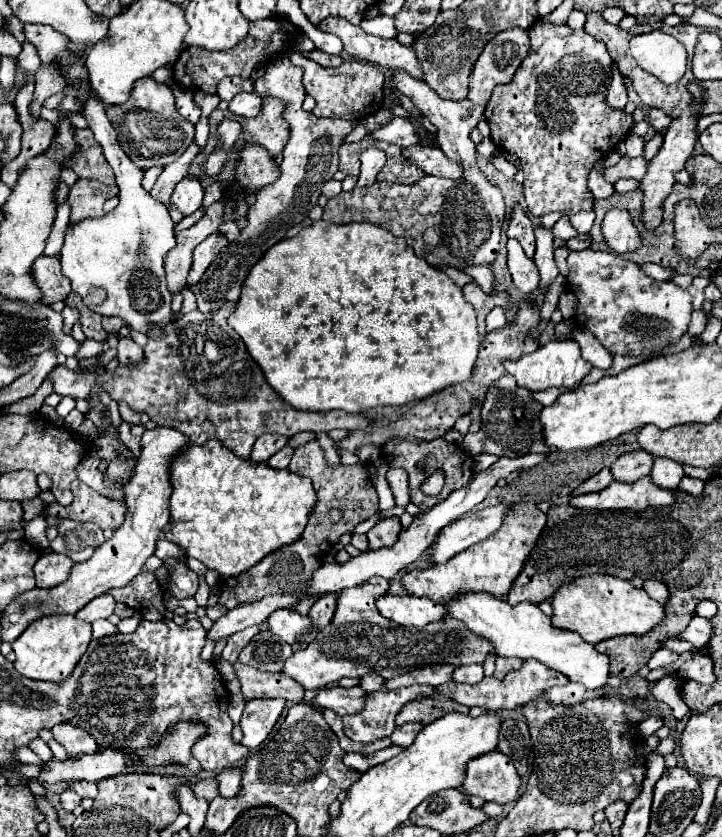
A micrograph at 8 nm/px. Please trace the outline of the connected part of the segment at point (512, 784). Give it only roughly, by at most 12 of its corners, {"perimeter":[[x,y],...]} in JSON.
{"perimeter":[[495,750],[471,760],[461,790],[485,802],[517,800],[521,776]]}

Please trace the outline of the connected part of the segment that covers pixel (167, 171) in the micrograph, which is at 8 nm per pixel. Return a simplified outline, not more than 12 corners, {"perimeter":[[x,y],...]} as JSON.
{"perimeter":[[195,142],[163,168],[151,196],[167,204],[197,156]]}

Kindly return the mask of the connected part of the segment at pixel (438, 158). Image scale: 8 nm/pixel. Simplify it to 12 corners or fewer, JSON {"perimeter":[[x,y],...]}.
{"perimeter":[[437,146],[405,148],[403,154],[431,176],[459,180],[463,166]]}

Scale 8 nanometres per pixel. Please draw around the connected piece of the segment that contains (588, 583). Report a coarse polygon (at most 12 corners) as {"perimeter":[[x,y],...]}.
{"perimeter":[[607,574],[555,592],[551,624],[587,644],[643,636],[665,608]]}

